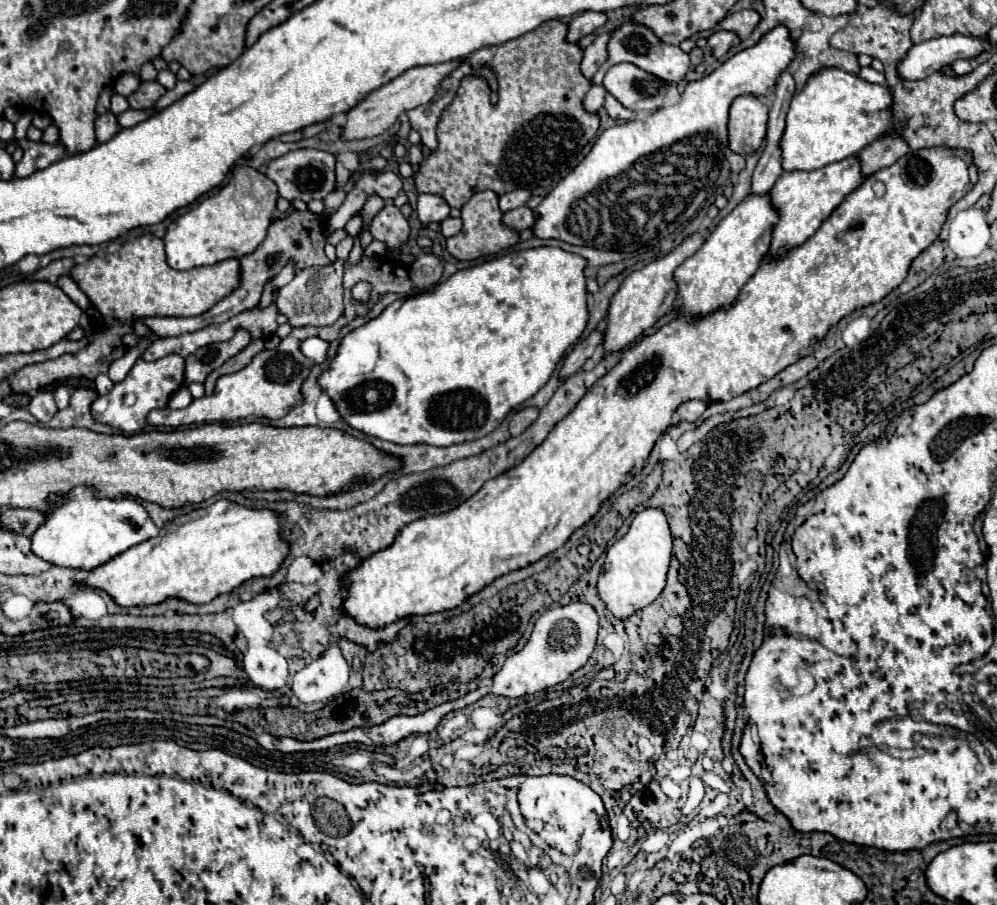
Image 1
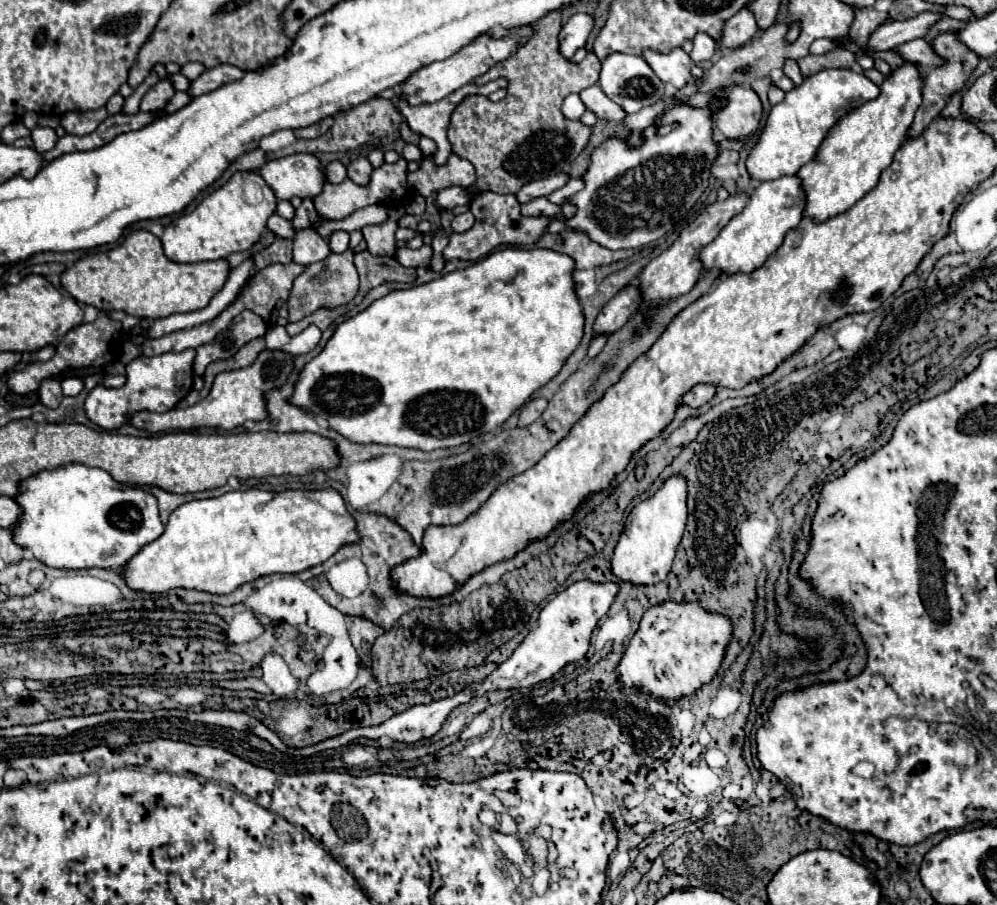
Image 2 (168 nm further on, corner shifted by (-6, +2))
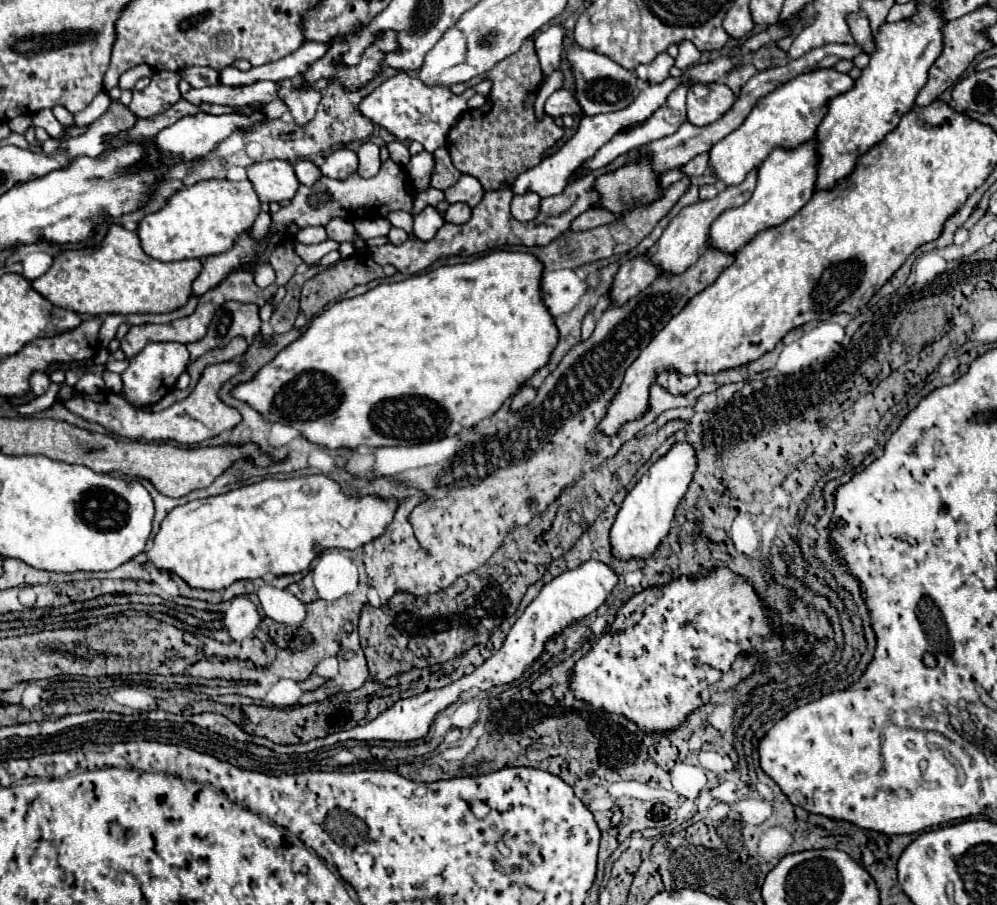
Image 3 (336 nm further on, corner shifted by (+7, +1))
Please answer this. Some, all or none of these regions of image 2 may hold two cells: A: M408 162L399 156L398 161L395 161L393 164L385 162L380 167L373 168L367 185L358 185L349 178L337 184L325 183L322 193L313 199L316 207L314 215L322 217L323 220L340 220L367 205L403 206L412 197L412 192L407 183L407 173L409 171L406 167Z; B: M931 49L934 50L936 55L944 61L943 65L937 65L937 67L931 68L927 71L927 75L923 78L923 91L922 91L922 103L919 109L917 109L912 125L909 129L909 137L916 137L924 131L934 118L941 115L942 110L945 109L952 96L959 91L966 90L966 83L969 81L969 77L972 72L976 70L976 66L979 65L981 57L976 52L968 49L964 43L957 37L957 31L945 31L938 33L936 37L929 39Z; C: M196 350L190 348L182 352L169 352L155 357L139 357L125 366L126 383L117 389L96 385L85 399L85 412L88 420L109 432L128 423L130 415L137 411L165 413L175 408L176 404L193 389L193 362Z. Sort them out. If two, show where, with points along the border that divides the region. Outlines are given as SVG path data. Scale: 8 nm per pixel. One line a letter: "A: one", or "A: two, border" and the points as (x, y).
A: one
B: one
C: one

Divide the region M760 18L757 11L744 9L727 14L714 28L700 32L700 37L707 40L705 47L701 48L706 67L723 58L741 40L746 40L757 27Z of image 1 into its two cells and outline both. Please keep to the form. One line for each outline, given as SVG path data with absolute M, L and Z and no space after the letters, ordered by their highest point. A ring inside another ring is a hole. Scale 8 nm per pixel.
M744 9L737 11L737 13L727 14L727 17L722 19L714 28L700 32L701 38L710 37L713 33L718 31L732 31L736 33L739 39L746 40L752 34L754 28L760 22L761 15L752 9Z
M718 31L708 37L706 45L701 48L704 55L703 63L707 66L723 58L741 39L732 31Z

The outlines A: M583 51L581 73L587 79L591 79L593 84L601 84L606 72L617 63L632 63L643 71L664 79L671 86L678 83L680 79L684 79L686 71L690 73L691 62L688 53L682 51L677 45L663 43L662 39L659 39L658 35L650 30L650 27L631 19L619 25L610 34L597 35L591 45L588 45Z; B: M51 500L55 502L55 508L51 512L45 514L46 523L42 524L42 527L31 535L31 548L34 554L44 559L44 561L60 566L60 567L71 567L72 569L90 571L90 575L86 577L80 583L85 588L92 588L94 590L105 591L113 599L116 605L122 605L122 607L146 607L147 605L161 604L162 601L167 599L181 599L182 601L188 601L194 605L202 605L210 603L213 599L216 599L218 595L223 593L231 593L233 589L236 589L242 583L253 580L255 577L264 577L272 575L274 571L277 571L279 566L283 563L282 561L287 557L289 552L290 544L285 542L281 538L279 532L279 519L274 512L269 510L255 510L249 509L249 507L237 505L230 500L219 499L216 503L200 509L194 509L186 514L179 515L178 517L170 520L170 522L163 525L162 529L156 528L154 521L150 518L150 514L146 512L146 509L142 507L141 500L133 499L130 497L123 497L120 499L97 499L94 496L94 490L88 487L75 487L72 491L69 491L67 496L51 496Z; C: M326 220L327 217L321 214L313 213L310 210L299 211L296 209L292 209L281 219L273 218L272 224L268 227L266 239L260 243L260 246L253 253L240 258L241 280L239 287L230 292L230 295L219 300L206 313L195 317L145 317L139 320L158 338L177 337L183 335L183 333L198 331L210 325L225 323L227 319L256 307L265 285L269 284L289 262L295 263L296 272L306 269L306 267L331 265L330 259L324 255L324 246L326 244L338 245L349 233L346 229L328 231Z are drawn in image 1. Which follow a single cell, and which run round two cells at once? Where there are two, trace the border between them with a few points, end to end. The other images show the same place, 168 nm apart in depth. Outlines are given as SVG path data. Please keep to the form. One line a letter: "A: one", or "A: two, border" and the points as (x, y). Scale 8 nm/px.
A: two, border (610, 34), (606, 44), (606, 60), (595, 71), (591, 79)
B: two, border (159, 530), (155, 536), (116, 554), (90, 571)
C: one

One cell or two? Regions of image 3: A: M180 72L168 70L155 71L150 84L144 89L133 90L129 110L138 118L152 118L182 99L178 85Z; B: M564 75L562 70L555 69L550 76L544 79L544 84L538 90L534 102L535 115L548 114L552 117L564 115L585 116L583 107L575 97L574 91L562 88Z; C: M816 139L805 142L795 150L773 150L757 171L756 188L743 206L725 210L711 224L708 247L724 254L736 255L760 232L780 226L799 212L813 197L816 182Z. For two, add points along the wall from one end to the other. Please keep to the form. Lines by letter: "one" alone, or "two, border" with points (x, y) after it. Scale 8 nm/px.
A: one
B: two, border (561, 88), (557, 89), (544, 102), (544, 113)
C: one

